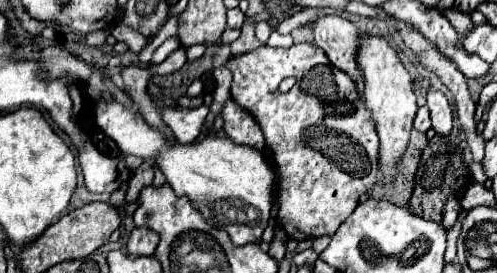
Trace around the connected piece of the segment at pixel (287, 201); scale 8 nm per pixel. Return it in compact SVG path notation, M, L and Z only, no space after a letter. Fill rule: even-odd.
M310 43L292 45L290 49L272 49L262 45L250 53L230 57L226 67L234 77L232 99L256 119L264 133L266 147L270 149L278 167L278 221L284 227L288 239L304 241L322 235L334 235L338 227L354 213L360 195L378 183L378 135L354 81L340 69L334 69L324 57L322 49ZM284 77L296 77L296 85L286 95L280 95L278 85Z

